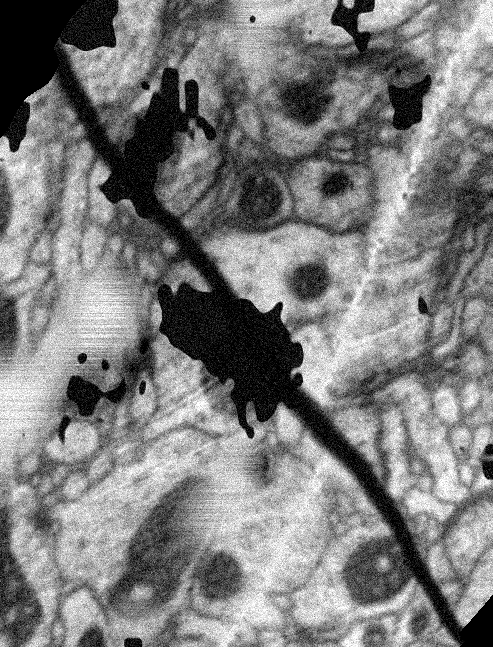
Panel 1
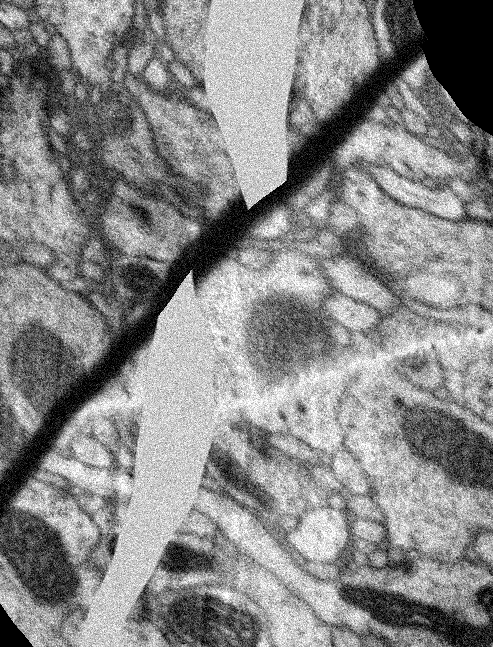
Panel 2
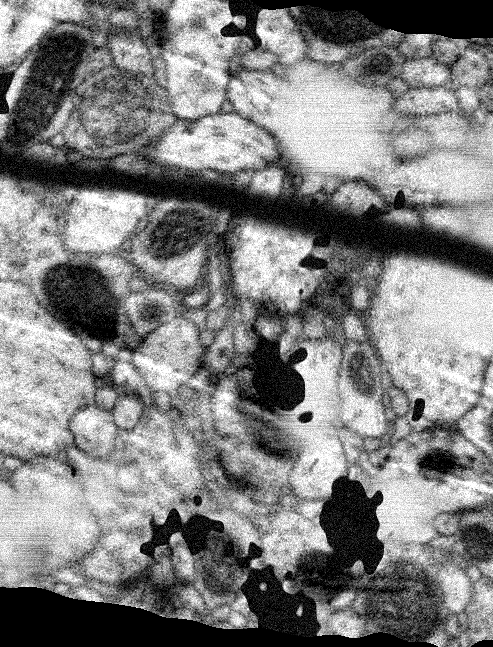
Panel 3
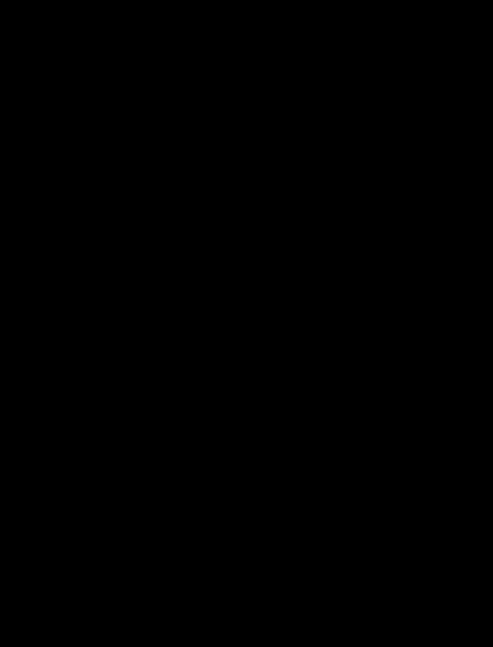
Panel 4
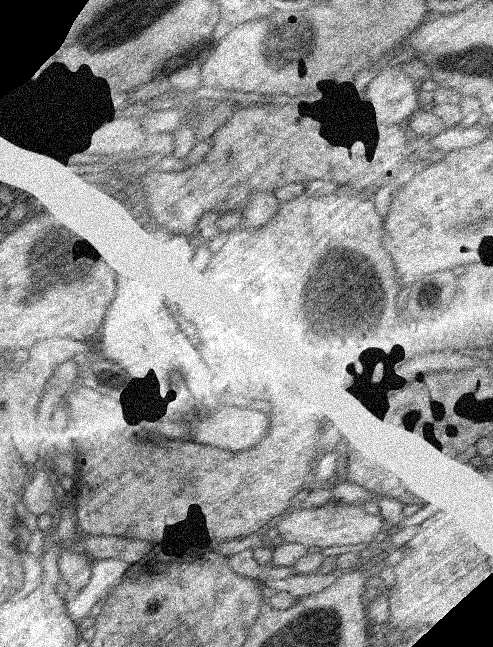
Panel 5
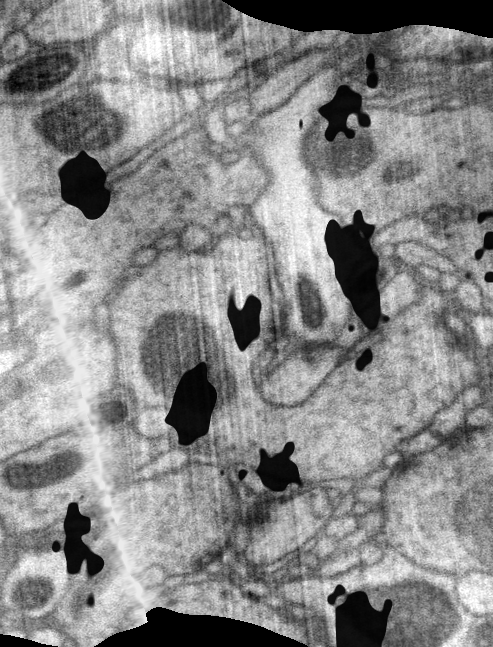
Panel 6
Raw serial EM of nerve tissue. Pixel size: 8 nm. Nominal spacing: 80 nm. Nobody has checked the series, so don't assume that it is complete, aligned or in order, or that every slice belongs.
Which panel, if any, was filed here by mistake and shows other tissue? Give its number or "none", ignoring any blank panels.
3

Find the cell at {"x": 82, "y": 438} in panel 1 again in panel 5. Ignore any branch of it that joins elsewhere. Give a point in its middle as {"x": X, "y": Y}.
{"x": 393, "y": 94}

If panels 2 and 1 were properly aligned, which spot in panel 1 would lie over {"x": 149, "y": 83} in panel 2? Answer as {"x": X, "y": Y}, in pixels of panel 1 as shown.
{"x": 472, "y": 180}

